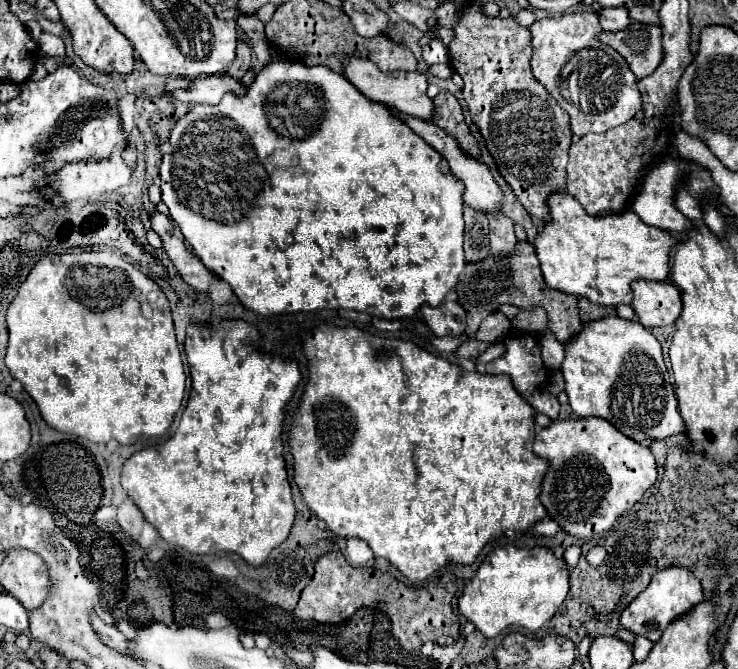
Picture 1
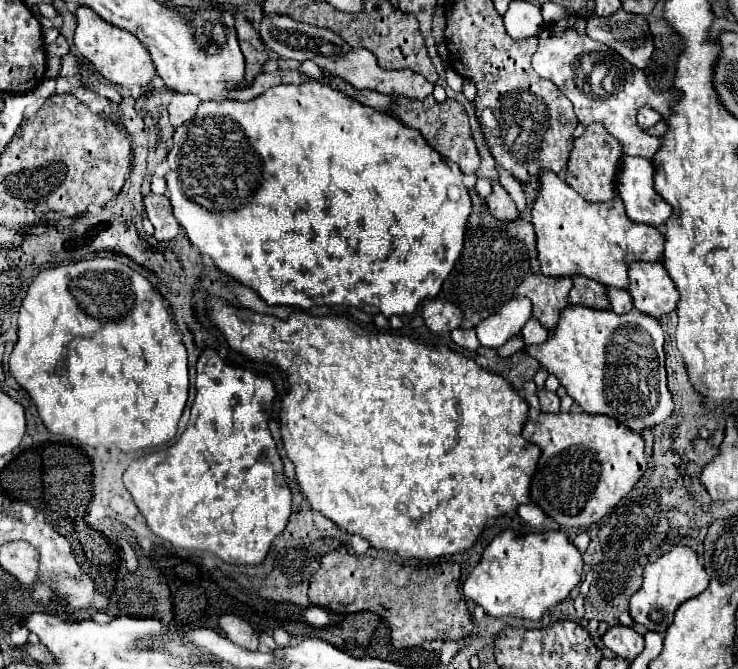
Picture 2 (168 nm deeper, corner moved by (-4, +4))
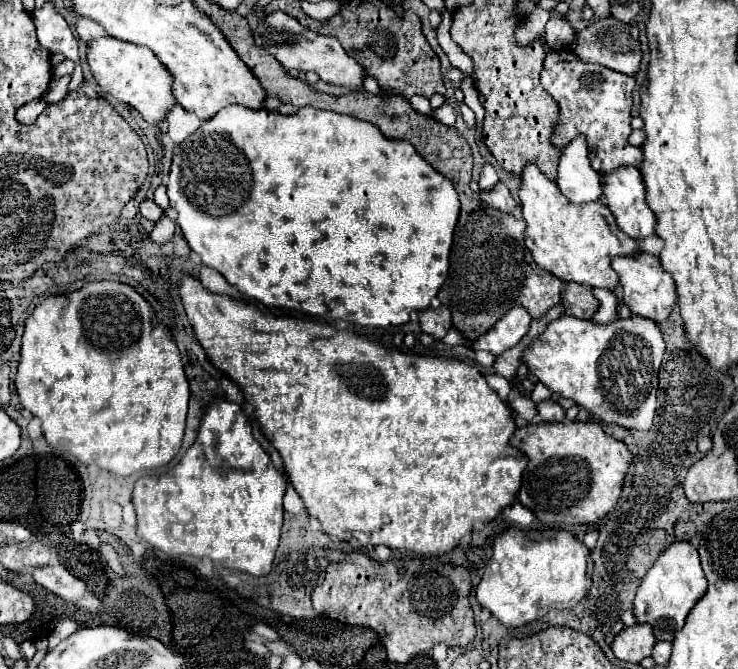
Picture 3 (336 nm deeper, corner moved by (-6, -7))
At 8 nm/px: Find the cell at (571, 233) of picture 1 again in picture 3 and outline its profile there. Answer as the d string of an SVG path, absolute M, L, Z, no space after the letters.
M524 167L522 173L522 183L520 183L520 201L522 201L522 213L526 219L526 247L532 253L534 263L556 275L558 279L570 283L576 281L580 285L590 285L590 287L602 287L608 291L614 291L618 287L618 275L614 269L610 269L610 261L616 255L638 255L638 243L628 237L618 225L614 215L610 213L610 209L602 203L602 201L594 201L594 203L570 203L562 191L558 189L558 185L554 181L550 181L548 177L544 177L538 167Z

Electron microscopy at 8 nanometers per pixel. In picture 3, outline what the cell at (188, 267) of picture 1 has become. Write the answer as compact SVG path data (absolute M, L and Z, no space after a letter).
M142 201L140 203L140 215L144 217L144 219L150 219L150 221L158 221L158 219L162 219L164 215L166 215L166 211L162 209L162 207L158 207L154 201Z

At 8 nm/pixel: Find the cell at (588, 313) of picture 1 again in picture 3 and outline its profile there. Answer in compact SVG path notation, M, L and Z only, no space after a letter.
M568 283L562 293L562 303L568 315L592 319L592 315L598 311L598 299L594 297L592 289L578 283Z

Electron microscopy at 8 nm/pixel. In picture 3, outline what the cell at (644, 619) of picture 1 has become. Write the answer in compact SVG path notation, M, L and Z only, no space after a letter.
M672 543L660 559L642 577L634 599L634 615L638 623L648 623L654 629L656 641L672 641L674 633L682 629L690 609L706 593L706 577L700 567L698 551L690 543Z

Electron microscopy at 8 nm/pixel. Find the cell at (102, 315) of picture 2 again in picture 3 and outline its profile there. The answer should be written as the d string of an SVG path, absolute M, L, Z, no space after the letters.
M102 279L86 283L82 289L72 291L68 295L50 295L40 305L36 305L34 313L26 319L24 335L22 335L22 349L20 349L20 363L16 373L16 391L20 397L20 403L24 409L28 409L32 415L40 417L42 421L42 433L44 439L66 453L70 453L70 460L80 459L82 463L94 463L100 469L108 469L114 475L132 475L142 469L154 469L160 465L166 465L182 445L184 425L186 425L186 411L188 411L188 399L190 399L190 385L180 361L180 351L174 343L172 333L156 319L154 309L150 303L130 285L114 281L114 279Z

